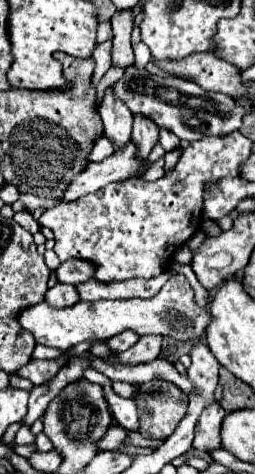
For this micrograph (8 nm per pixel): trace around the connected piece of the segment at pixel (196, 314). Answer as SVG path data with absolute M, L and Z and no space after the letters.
M172 276L162 290L148 300L130 298L130 300L98 300L98 302L78 302L74 308L52 308L46 302L28 306L20 310L20 326L30 332L36 344L54 346L68 350L82 340L106 340L124 330L134 330L136 334L160 334L172 340L194 340L204 334L212 316L206 308L200 308L194 300L192 286L186 276Z

